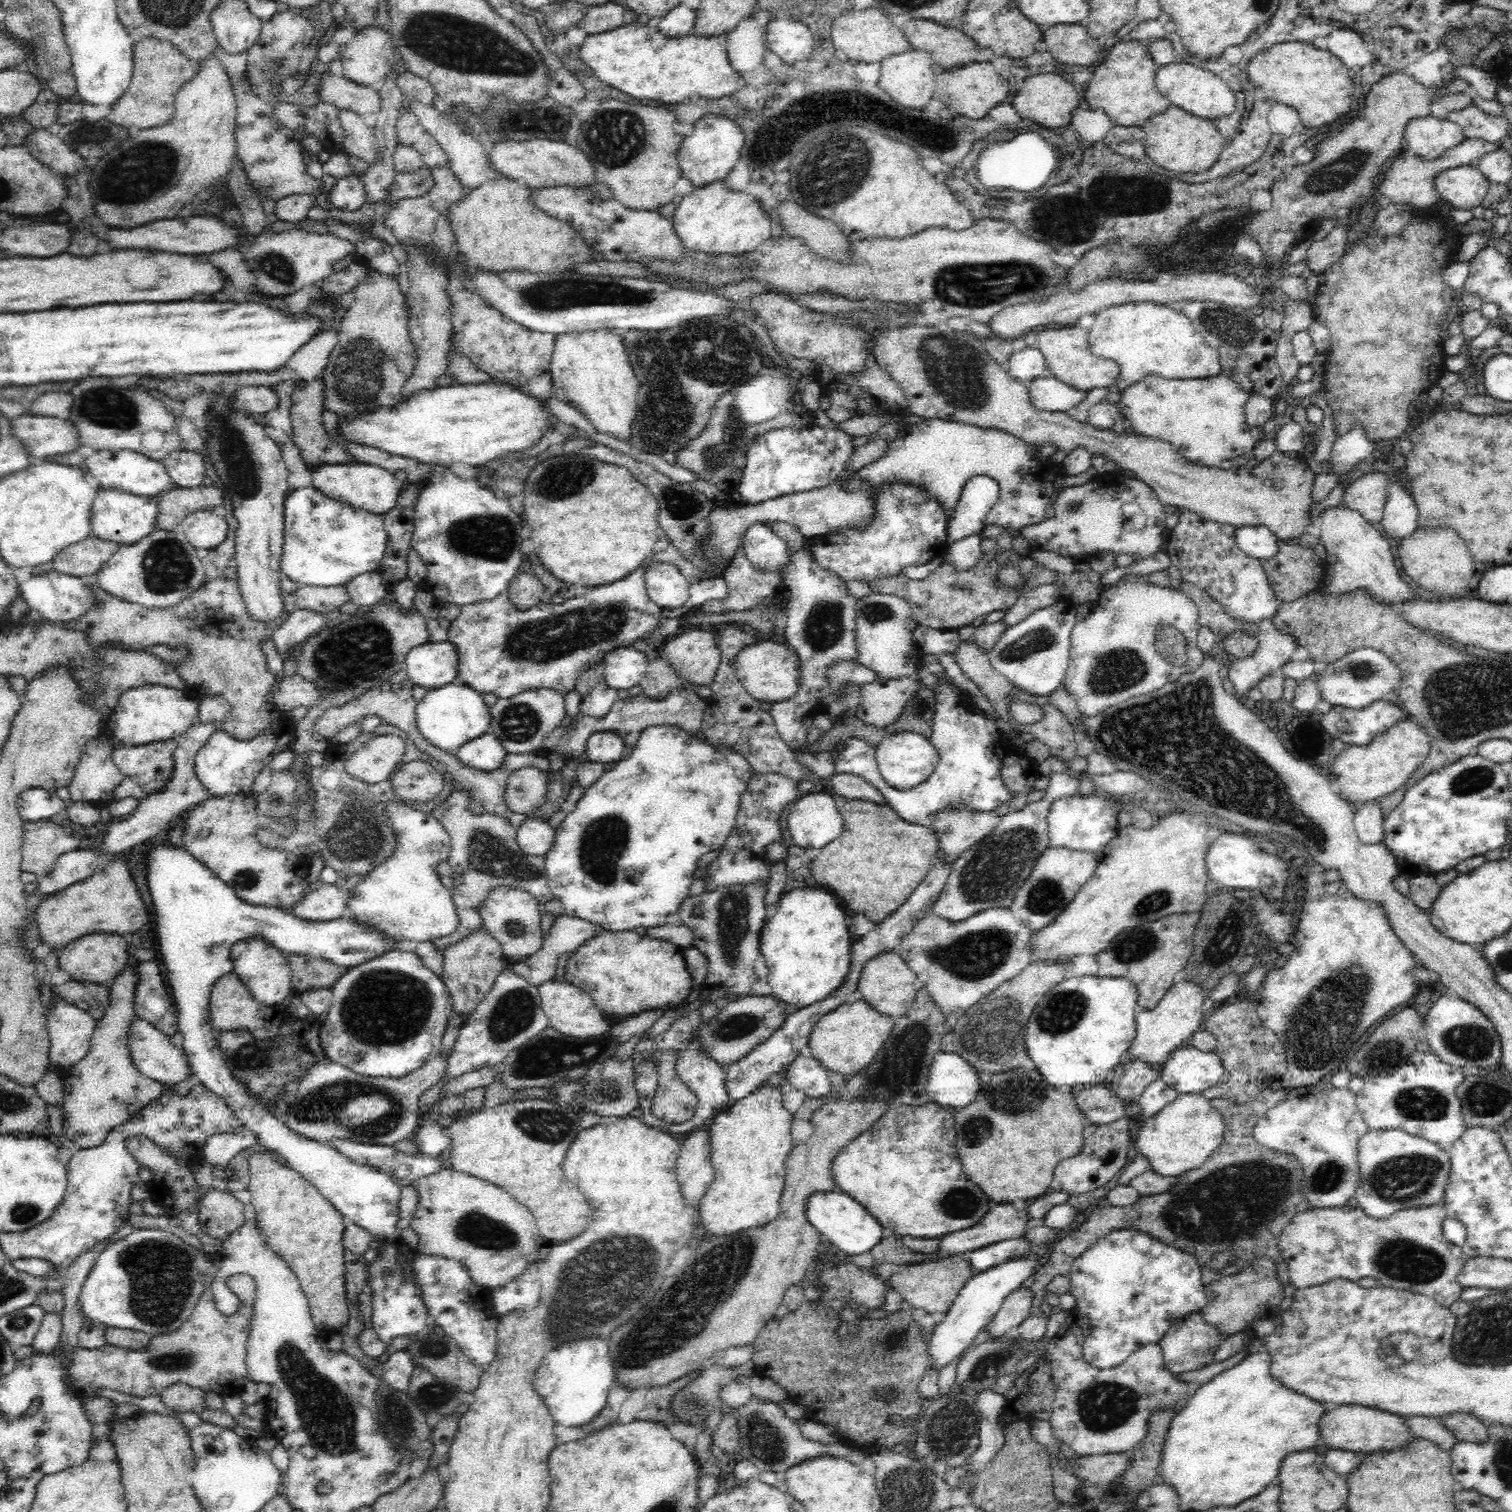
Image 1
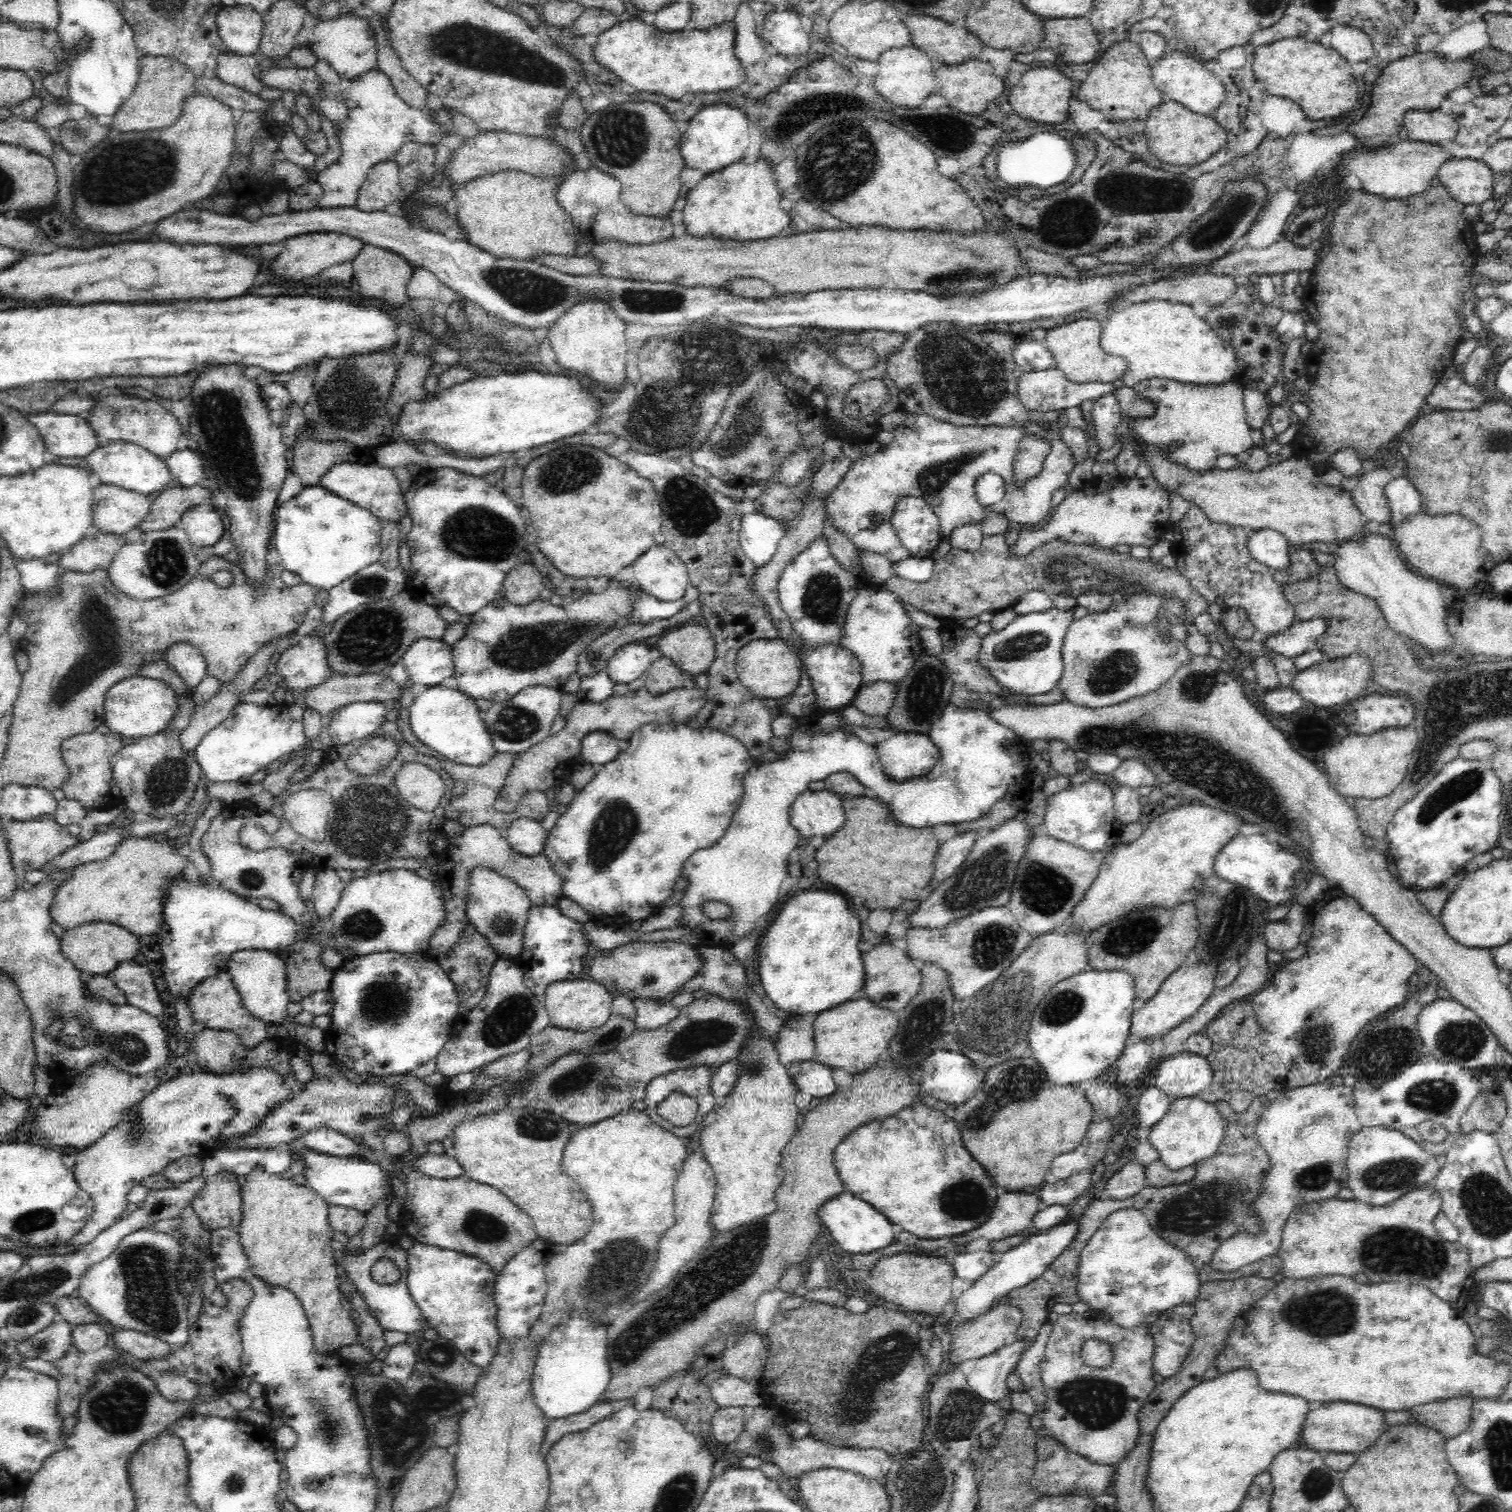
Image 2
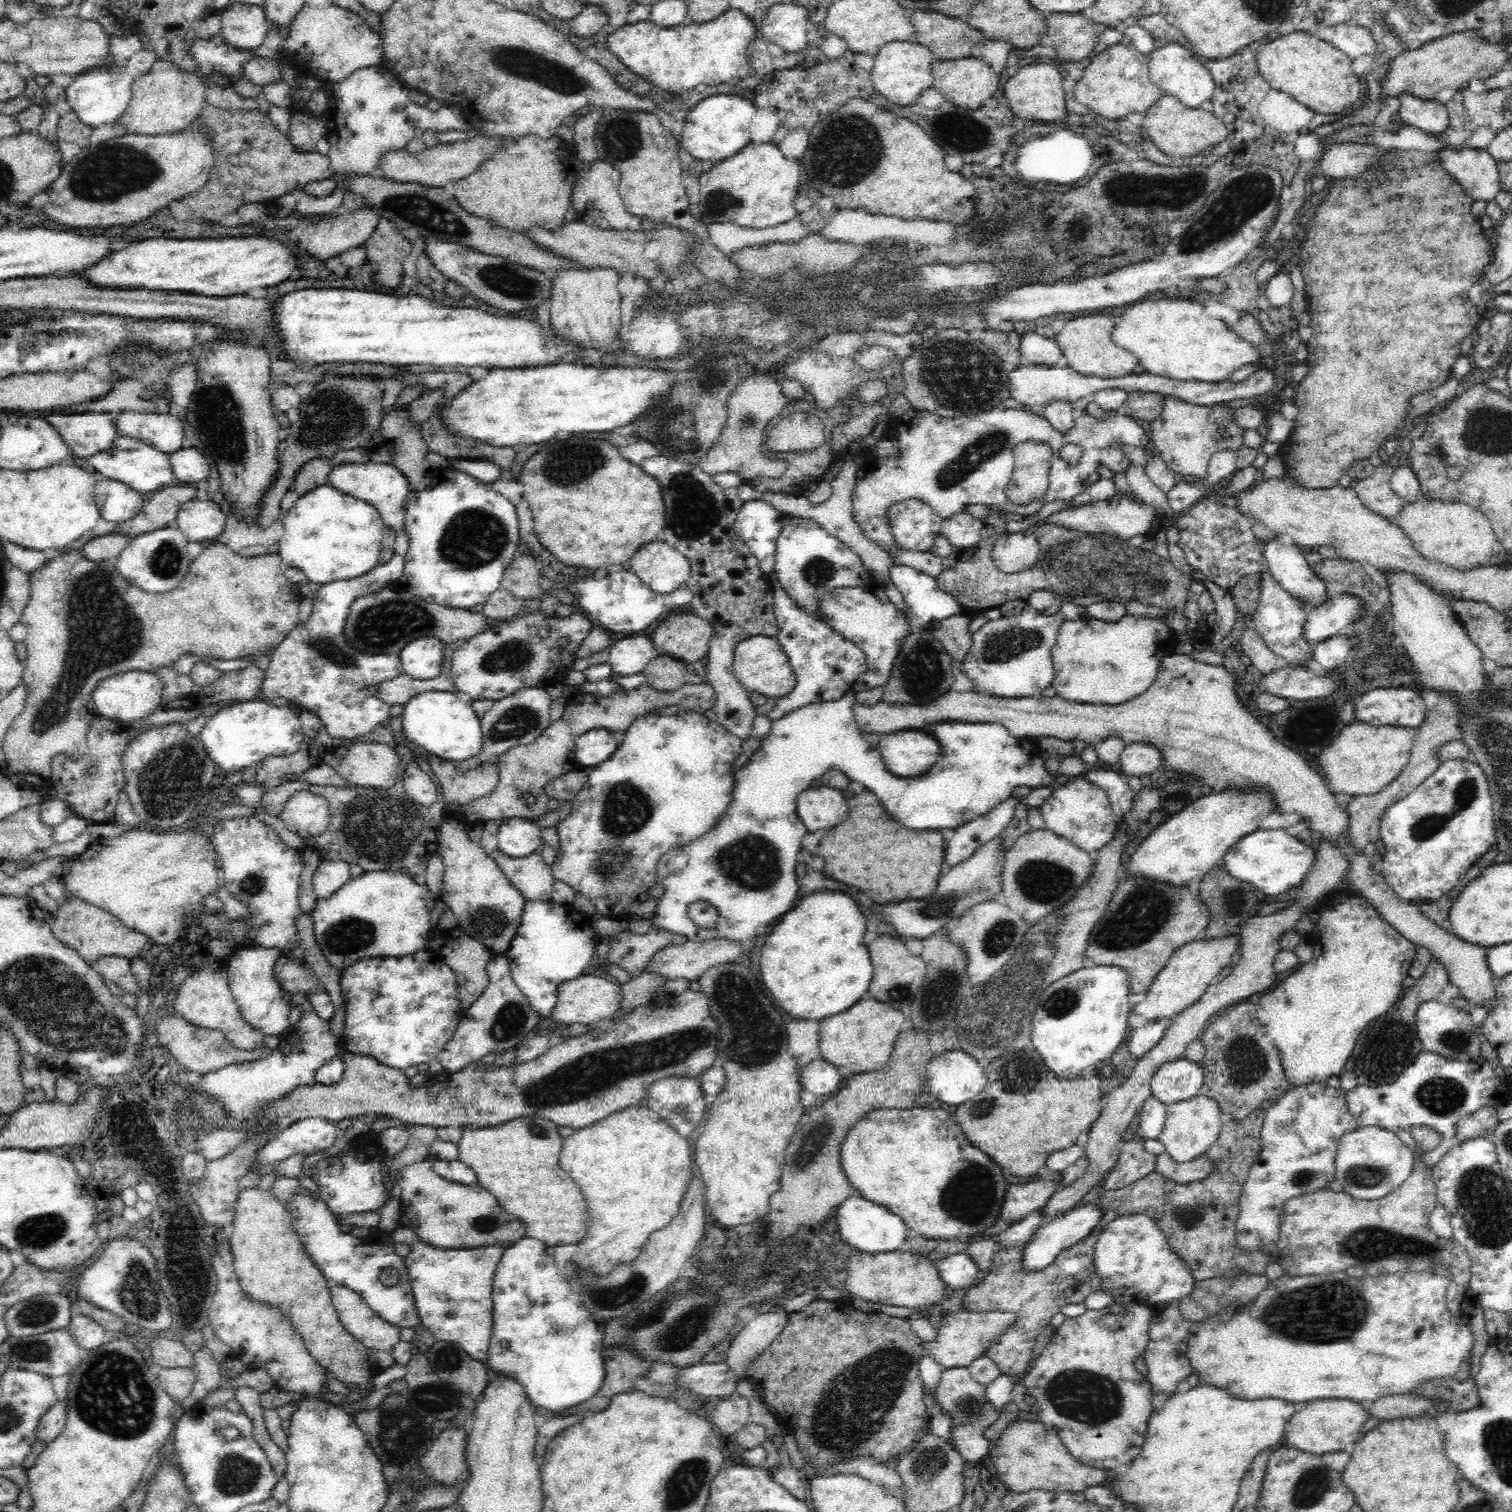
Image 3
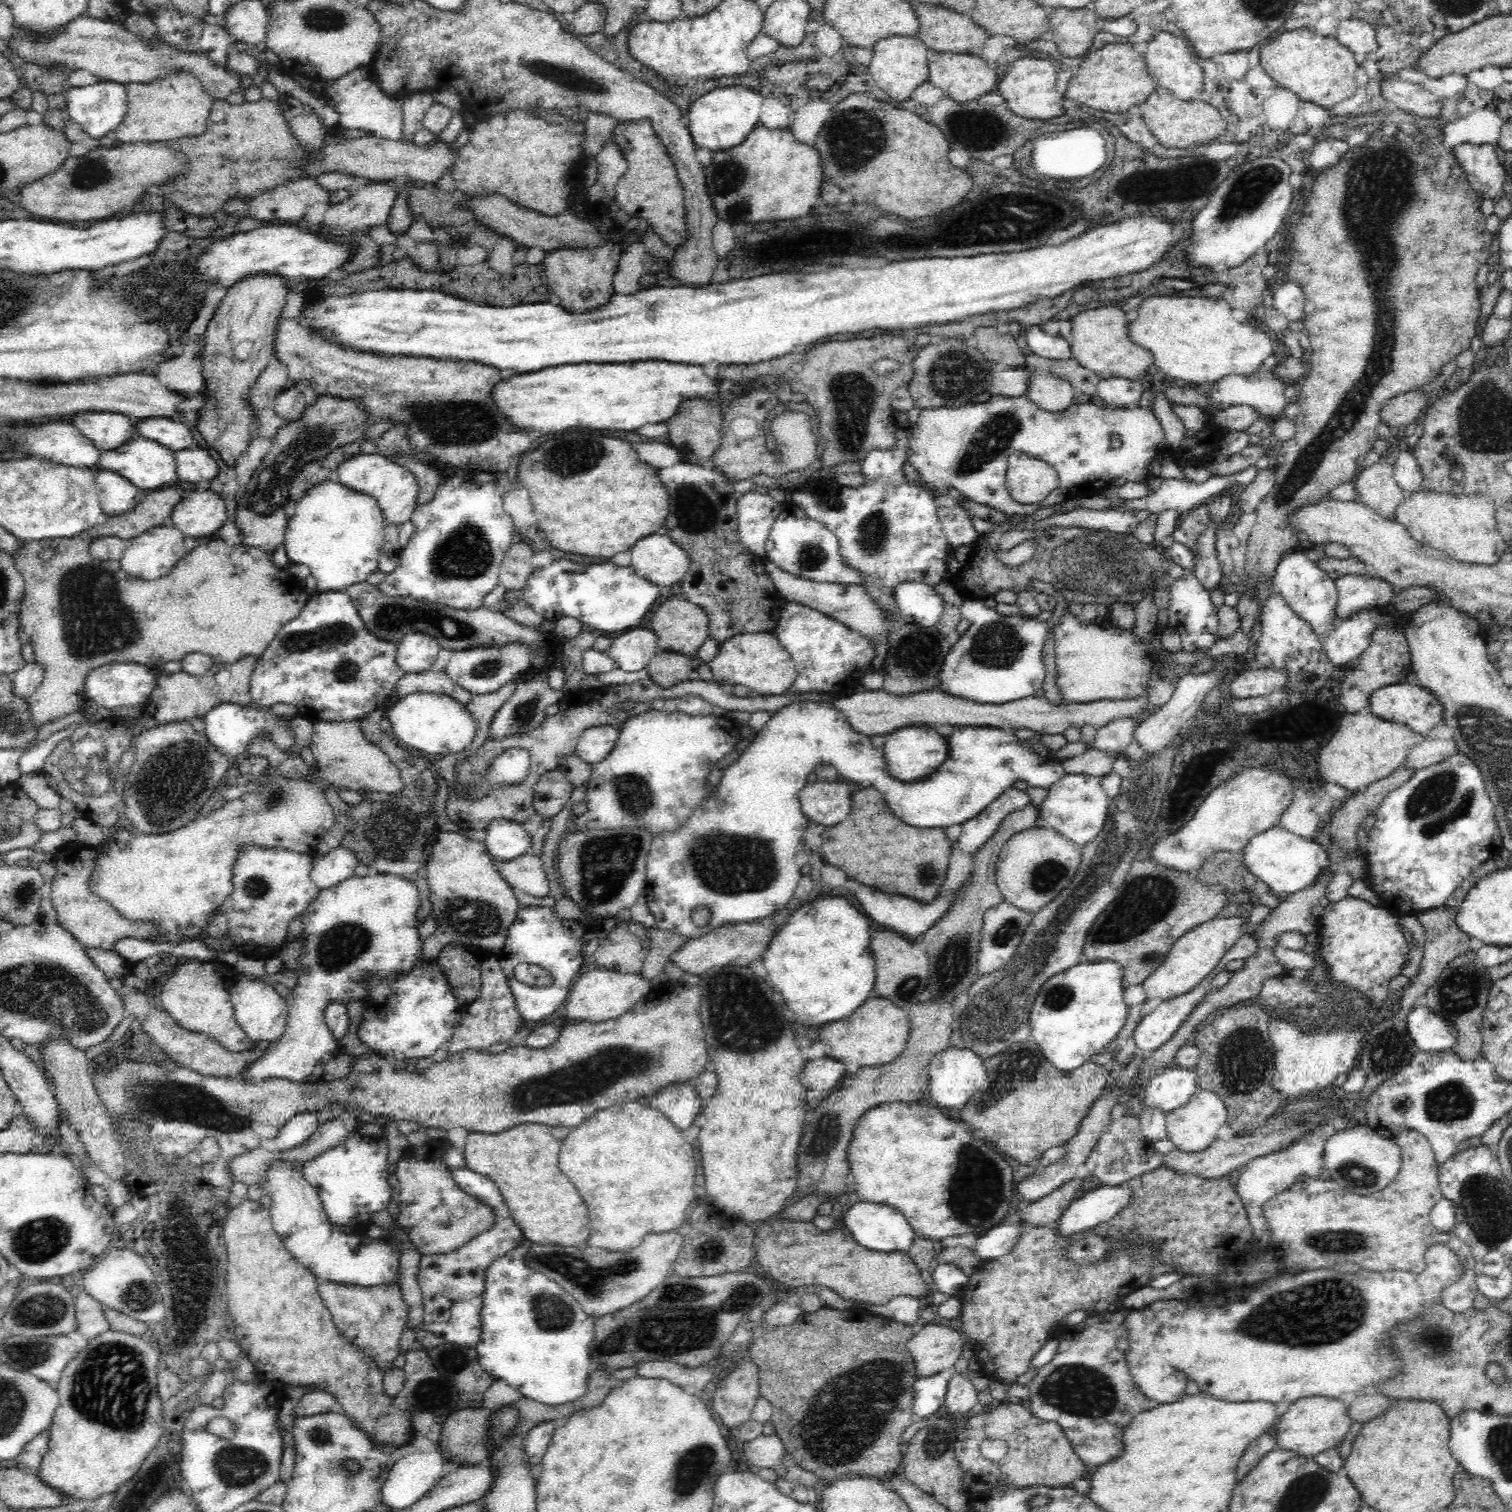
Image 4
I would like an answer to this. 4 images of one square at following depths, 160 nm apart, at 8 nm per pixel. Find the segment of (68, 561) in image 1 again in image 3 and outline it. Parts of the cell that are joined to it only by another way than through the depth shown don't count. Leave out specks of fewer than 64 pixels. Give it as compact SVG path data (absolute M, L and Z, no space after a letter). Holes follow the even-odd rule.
M116 530L106 535L98 535L87 541L81 553L92 562L116 560L119 554L128 546L130 537Z

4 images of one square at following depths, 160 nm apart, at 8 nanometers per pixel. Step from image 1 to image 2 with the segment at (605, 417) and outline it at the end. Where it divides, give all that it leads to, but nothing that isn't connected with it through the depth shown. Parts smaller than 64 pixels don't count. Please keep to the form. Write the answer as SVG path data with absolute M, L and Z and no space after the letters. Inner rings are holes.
M587 296L586 299L580 299L569 311L555 319L550 328L548 328L548 339L550 345L557 357L557 364L562 368L570 369L570 372L576 372L590 378L602 387L602 392L607 394L618 394L626 386L626 350L624 329L627 324L621 318L618 318L614 311L610 310L609 303L596 296Z

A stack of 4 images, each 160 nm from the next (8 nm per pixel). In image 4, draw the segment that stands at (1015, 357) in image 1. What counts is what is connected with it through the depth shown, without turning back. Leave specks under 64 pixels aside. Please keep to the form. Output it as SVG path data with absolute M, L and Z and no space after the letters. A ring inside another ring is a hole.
M1040 326L1026 330L1026 343L1032 354L1050 360L1068 360L1071 357L1070 344L1060 335L1049 335Z

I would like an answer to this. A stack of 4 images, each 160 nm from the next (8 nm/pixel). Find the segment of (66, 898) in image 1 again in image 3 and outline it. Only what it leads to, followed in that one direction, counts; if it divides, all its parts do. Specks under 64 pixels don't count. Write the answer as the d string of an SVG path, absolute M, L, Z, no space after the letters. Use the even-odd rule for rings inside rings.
M123 832L118 837L91 840L91 845L72 862L63 876L64 895L79 898L90 905L105 910L120 919L124 926L145 934L159 946L181 941L186 936L186 925L190 916L202 911L206 894L216 892L218 873L214 867L214 852L204 832Z

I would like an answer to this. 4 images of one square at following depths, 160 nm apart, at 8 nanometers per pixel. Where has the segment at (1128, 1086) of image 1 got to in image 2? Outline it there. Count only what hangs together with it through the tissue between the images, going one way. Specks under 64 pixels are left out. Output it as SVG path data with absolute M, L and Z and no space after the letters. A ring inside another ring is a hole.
M1139 1041L1125 1046L1117 1060L1116 1084L1142 1086L1140 1080L1148 1074L1152 1062L1152 1041Z

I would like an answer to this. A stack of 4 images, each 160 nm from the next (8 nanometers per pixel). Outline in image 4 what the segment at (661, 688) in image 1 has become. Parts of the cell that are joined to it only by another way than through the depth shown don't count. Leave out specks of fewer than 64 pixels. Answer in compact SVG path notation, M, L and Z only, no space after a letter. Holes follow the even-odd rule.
M659 651L646 666L650 679L661 688L674 688L676 684L685 682L693 669L691 656L676 654L670 651Z

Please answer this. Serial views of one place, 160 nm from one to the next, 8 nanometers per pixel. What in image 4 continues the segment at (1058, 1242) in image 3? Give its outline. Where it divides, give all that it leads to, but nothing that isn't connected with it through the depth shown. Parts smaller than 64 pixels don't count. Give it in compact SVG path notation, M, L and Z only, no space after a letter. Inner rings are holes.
M1102 1184L1101 1188L1096 1188L1088 1194L1084 1194L1082 1198L1075 1200L1067 1207L1060 1218L1056 1222L1056 1231L1061 1237L1074 1236L1077 1233L1086 1233L1092 1231L1096 1226L1108 1222L1113 1216L1116 1216L1122 1208L1125 1208L1133 1199L1133 1188L1123 1185L1119 1186L1108 1186Z

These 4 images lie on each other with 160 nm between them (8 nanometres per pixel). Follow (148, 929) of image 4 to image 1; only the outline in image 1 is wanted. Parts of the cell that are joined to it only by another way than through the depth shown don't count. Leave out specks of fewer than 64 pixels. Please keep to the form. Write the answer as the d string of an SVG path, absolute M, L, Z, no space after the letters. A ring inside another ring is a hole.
M89 934L67 943L58 952L60 969L68 972L69 980L74 982L88 982L98 985L108 984L115 979L129 962L129 938L117 934Z

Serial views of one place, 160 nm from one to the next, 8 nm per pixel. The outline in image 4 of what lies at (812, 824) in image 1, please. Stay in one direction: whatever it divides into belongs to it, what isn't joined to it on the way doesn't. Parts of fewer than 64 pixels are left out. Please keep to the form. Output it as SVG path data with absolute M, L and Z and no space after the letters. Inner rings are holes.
M835 780L834 782L816 781L807 784L799 792L802 812L810 822L834 826L846 818L852 804L852 794L848 782Z

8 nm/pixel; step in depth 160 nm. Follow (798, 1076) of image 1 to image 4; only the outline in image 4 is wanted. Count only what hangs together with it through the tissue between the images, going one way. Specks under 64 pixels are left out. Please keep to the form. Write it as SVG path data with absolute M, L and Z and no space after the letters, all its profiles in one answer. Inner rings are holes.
M824 1056L804 1065L800 1082L808 1090L832 1090L844 1074L847 1074L844 1063L828 1060L828 1057Z

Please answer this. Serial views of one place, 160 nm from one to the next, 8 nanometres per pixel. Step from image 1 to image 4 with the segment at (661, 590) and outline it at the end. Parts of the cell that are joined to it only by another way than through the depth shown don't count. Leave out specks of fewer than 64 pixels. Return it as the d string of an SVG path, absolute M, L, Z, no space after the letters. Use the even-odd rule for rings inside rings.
M652 534L634 543L631 548L631 566L640 578L660 586L680 584L689 570L688 556L671 538Z

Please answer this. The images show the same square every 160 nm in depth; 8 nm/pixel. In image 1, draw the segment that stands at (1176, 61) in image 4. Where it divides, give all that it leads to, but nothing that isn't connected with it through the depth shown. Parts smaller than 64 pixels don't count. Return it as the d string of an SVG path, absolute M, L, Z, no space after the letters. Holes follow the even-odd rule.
M1174 62L1159 67L1155 84L1159 93L1166 97L1170 104L1184 109L1201 119L1216 121L1217 118L1231 115L1235 112L1236 99L1233 90L1226 81L1216 76L1213 72L1193 63Z

